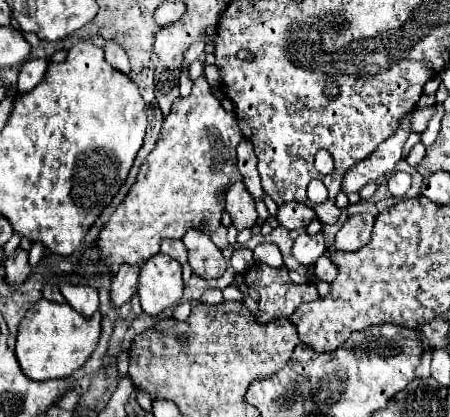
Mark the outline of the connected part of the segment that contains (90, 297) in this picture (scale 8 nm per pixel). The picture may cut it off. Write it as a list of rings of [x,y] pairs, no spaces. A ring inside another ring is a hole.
[[[61,284],[61,292],[67,298],[67,302],[83,316],[83,318],[91,318],[97,312],[99,306],[99,298],[97,298],[97,290],[91,286],[71,286],[71,284]]]

